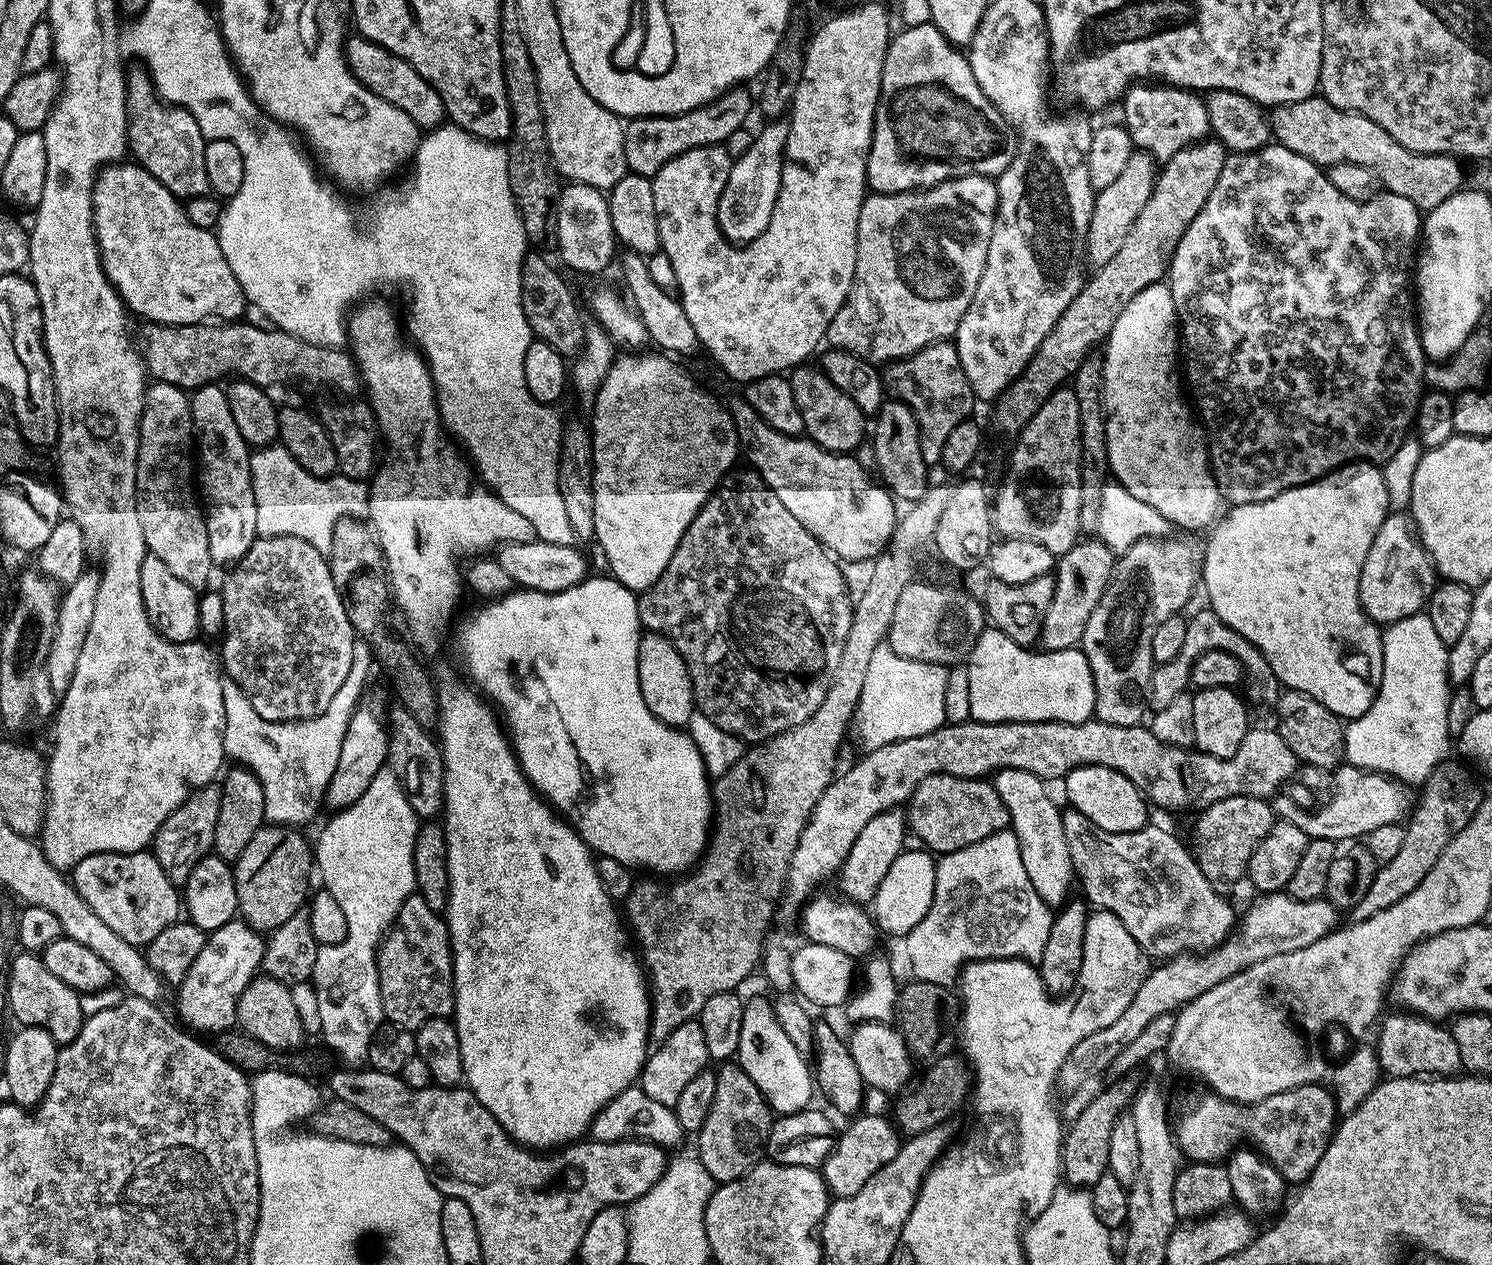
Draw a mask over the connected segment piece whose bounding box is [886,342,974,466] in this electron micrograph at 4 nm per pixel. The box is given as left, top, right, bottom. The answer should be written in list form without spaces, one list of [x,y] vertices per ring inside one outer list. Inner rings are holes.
[[[952,342],[930,344],[913,356],[887,365],[886,384],[897,397],[903,400],[916,415],[916,424],[920,427],[920,445],[922,458],[930,466],[940,464],[942,446],[950,438],[950,430],[958,426],[969,415],[974,405],[974,393],[968,385],[966,374],[960,365],[956,345]]]

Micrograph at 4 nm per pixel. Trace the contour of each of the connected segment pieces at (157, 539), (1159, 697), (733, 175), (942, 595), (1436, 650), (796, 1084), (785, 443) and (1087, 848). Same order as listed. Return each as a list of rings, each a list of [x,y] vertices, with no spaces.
[[[149,383],[144,394],[144,409],[140,415],[140,445],[136,454],[136,509],[148,552],[157,556],[169,568],[170,574],[174,574],[174,578],[182,578],[182,582],[197,590],[207,589],[214,565],[210,558],[205,513],[194,487],[192,406],[189,393],[173,384]]]
[[[1207,606],[1201,608],[1201,612],[1196,612],[1193,616],[1187,617],[1186,639],[1175,658],[1170,658],[1170,662],[1156,664],[1152,669],[1152,677],[1148,687],[1148,704],[1151,711],[1163,710],[1179,692],[1183,692],[1189,687],[1194,662],[1210,650],[1222,650],[1240,660],[1240,665],[1244,667],[1244,680],[1246,685],[1248,684],[1249,697],[1247,696],[1247,699],[1253,705],[1255,705],[1254,703],[1275,705],[1280,698],[1282,685],[1274,674],[1270,662],[1266,662],[1262,650],[1258,650],[1258,646],[1254,646],[1246,638],[1242,638],[1242,634],[1238,634],[1230,626],[1226,626],[1226,622],[1222,622],[1222,618],[1218,618],[1218,614],[1214,614],[1211,608]]]
[[[784,118],[769,119],[765,128],[755,133],[753,145],[741,156],[731,161],[728,181],[718,198],[716,221],[731,244],[748,244],[766,230],[770,214],[774,214],[774,202],[782,182],[784,147],[788,141],[789,121]]]
[[[913,582],[902,590],[898,607],[894,609],[894,622],[890,622],[886,637],[888,647],[902,660],[945,666],[963,665],[986,627],[983,603],[960,588],[920,583]]]
[[[1418,611],[1410,618],[1387,625],[1382,632],[1382,682],[1370,710],[1356,720],[1347,721],[1344,729],[1344,754],[1352,768],[1362,768],[1365,772],[1380,772],[1402,784],[1423,785],[1424,779],[1449,755],[1448,697],[1450,681],[1448,679],[1449,645],[1438,638],[1434,631],[1434,622],[1423,612]]]
[[[764,996],[744,1000],[742,1010],[742,1035],[738,1038],[738,1050],[735,1059],[743,1072],[758,1086],[766,1098],[768,1107],[776,1114],[802,1112],[813,1103],[814,1072],[806,1056],[798,1052],[782,1030],[773,1008],[773,1001]]]
[[[737,398],[730,404],[730,411],[743,455],[748,455],[748,460],[752,463],[749,465],[759,472],[770,486],[770,490],[778,494],[782,506],[786,506],[786,510],[790,510],[790,514],[794,514],[794,518],[798,518],[798,522],[802,522],[802,526],[806,526],[809,534],[820,541],[833,557],[841,561],[871,562],[888,547],[898,519],[897,501],[886,488],[868,477],[867,470],[855,460],[857,458],[855,455],[828,452],[803,435],[787,436],[774,430],[765,424],[764,419],[754,410],[754,406],[750,406],[743,398]]]
[[[1069,807],[1062,818],[1066,830],[1066,842],[1070,845],[1072,871],[1084,886],[1083,895],[1089,905],[1105,908],[1108,916],[1122,918],[1122,926],[1134,934],[1134,942],[1140,944],[1149,957],[1163,962],[1185,954],[1211,952],[1213,948],[1232,935],[1237,923],[1238,912],[1228,905],[1224,896],[1219,896],[1217,885],[1202,874],[1195,855],[1175,836],[1164,828],[1145,826],[1137,832],[1111,832],[1094,826],[1086,814]]]

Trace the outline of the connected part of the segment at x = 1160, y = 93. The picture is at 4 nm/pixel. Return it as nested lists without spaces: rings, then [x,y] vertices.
[[[1137,82],[1124,93],[1122,107],[1125,110],[1123,127],[1128,129],[1133,145],[1160,162],[1169,160],[1180,148],[1203,141],[1210,132],[1203,99],[1187,88]]]

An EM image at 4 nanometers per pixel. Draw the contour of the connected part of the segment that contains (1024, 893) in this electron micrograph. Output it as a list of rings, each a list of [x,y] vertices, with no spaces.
[[[1011,830],[990,834],[990,838],[982,838],[982,842],[974,842],[962,850],[943,853],[936,862],[936,885],[930,910],[926,914],[926,918],[922,918],[922,922],[918,922],[918,926],[914,926],[914,930],[910,930],[902,940],[905,950],[908,951],[908,964],[912,967],[913,972],[911,975],[922,982],[952,986],[957,983],[965,963],[973,960],[1031,960],[1039,962],[1044,953],[1046,938],[1050,938],[1053,915],[1053,909],[1049,908],[1046,902],[1042,902],[1042,898],[1038,898],[1038,890],[1034,890],[1034,886],[1030,886],[1030,878],[1026,878],[1026,870],[1022,867],[1022,854],[1018,850],[1018,838]]]

